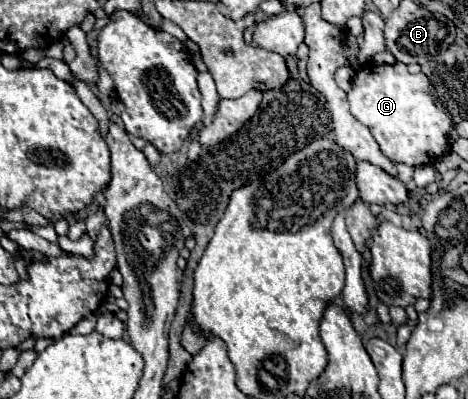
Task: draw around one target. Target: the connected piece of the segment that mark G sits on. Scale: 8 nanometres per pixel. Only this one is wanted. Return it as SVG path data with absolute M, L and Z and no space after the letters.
M402 62L392 66L366 64L358 70L360 72L356 72L348 92L350 112L370 128L380 150L384 150L394 162L408 166L436 162L450 148L448 128L452 120L444 110L436 108L426 74L410 74Z

